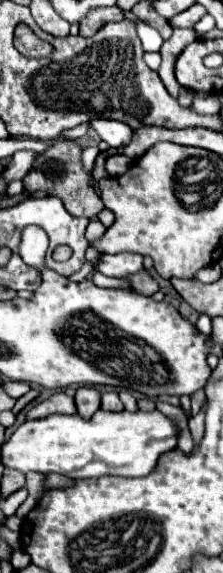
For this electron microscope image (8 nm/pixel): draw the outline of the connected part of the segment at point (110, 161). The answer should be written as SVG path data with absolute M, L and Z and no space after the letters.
M112 155L106 159L106 171L110 177L118 177L118 175L126 173L128 167L130 167L130 161L124 155Z

